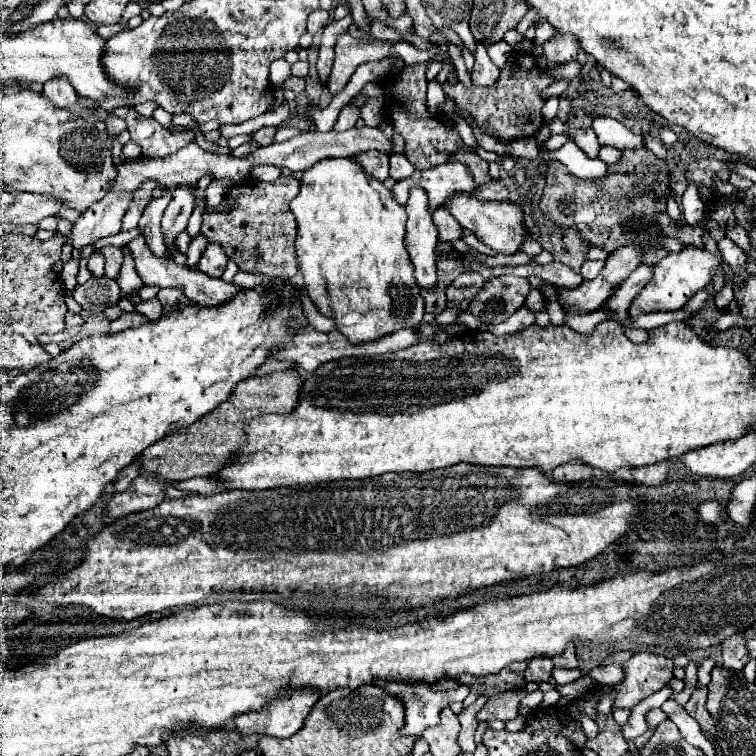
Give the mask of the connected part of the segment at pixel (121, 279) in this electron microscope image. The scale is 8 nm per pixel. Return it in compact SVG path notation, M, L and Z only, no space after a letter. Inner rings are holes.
M125 250L125 260L123 260L123 266L121 266L121 272L119 272L116 280L119 282L121 290L123 290L123 296L129 294L131 290L137 290L137 288L143 286L143 282L139 280L139 274L135 272L133 256L131 256L131 252L127 252L127 250Z

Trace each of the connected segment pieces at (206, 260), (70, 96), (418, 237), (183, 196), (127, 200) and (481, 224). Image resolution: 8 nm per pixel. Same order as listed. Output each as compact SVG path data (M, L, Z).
M209 242L201 260L199 260L199 270L209 274L209 276L221 276L225 266L227 266L227 254L223 252L223 248L219 248L219 244L215 242Z
M55 78L43 86L43 96L55 104L55 108L71 108L77 102L77 94L65 78Z
M411 188L407 208L407 252L415 268L415 278L421 288L437 286L437 266L435 266L435 244L437 226L427 204L427 192L423 188Z
M187 184L177 186L173 190L173 200L169 202L161 220L161 232L165 236L167 246L171 246L177 234L187 228L187 220L193 212L193 206L195 206L195 194L191 192L191 188L187 188Z
M109 194L103 200L95 202L91 208L85 210L83 218L73 224L73 236L67 240L73 248L81 248L93 244L99 238L111 236L119 232L121 218L131 204L131 196L127 194Z
M457 192L443 206L447 208L447 212L451 216L455 216L459 220L459 224L463 228L471 230L485 246L493 248L495 252L499 252L499 254L513 254L513 252L517 252L521 248L523 234L525 234L523 212L513 202L485 202L485 200L479 200L479 198L471 196L471 194Z

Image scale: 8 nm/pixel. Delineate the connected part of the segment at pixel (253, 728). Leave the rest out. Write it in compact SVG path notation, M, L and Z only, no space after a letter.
M297 690L285 696L283 700L275 700L263 708L261 712L249 712L235 716L235 728L239 734L249 736L273 736L273 738L291 738L295 732L301 730L305 716L309 714L311 706L319 700L319 692L315 690Z

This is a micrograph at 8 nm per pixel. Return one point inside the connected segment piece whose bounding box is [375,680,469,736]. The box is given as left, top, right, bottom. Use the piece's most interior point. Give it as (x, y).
(422, 705)

